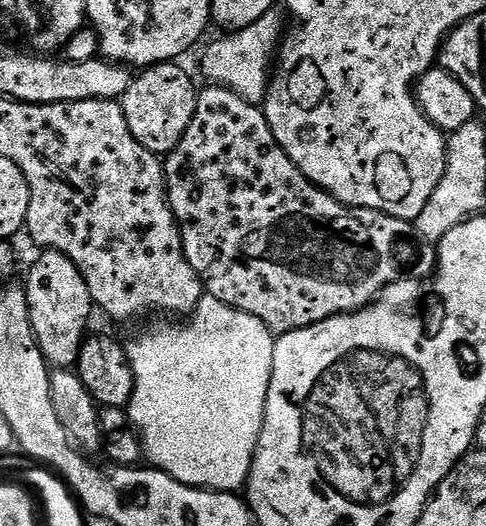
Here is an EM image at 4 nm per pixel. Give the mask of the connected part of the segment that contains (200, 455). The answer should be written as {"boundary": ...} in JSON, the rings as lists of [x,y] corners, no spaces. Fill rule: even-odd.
{"boundary":[[[210,296],[200,297],[199,302],[192,309],[184,326],[170,326],[163,322],[160,326],[155,326],[152,330],[147,330],[135,343],[127,346],[127,355],[133,368],[135,377],[135,387],[129,413],[131,424],[139,434],[143,442],[143,452],[146,461],[156,470],[163,470],[173,480],[177,480],[186,486],[197,486],[200,490],[225,490],[228,492],[239,492],[247,485],[247,477],[251,474],[251,465],[255,459],[255,449],[261,436],[263,427],[263,417],[265,416],[265,404],[267,403],[267,393],[271,383],[271,373],[273,372],[273,348],[275,338],[270,328],[261,324],[257,316],[249,316],[229,304],[221,304],[221,300]]]}

